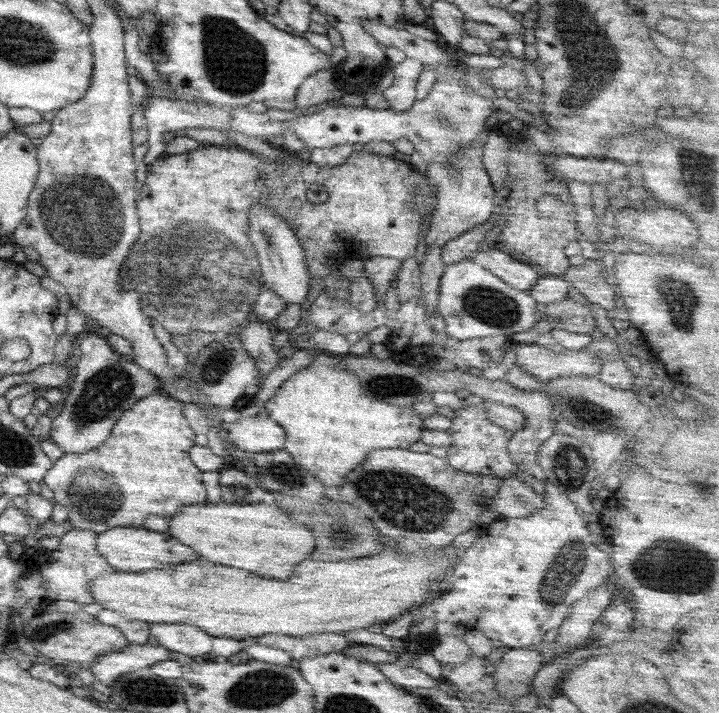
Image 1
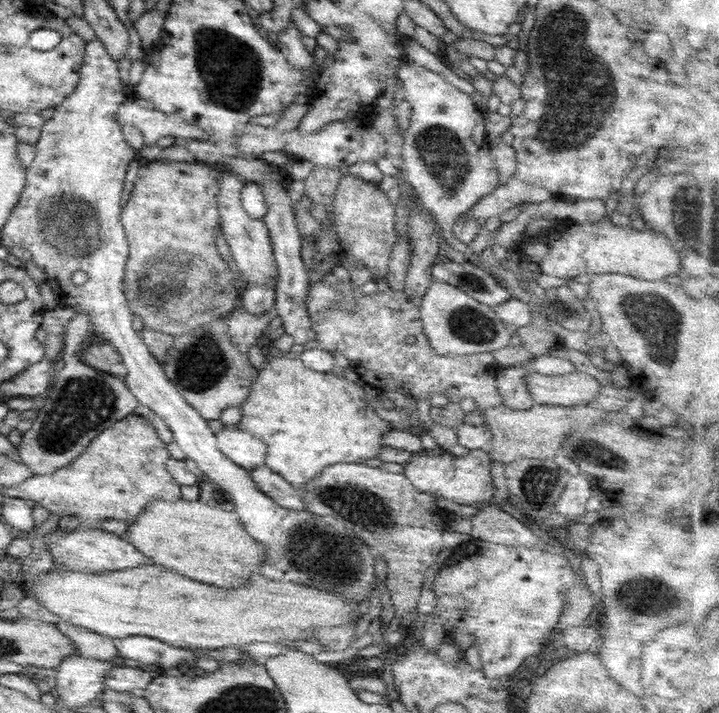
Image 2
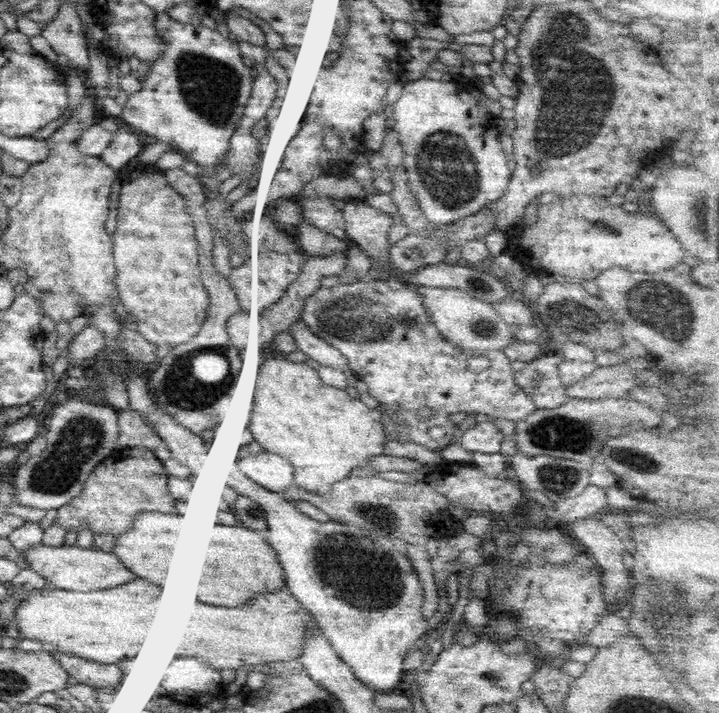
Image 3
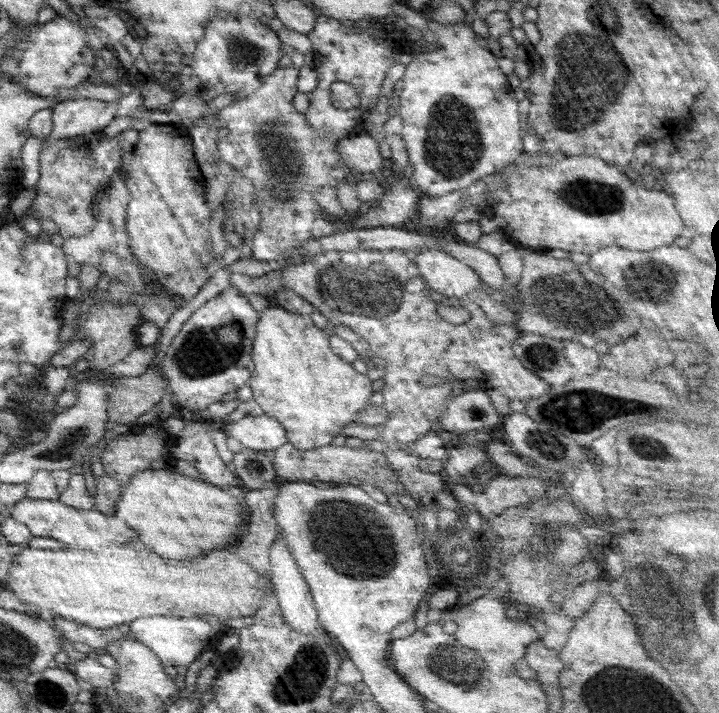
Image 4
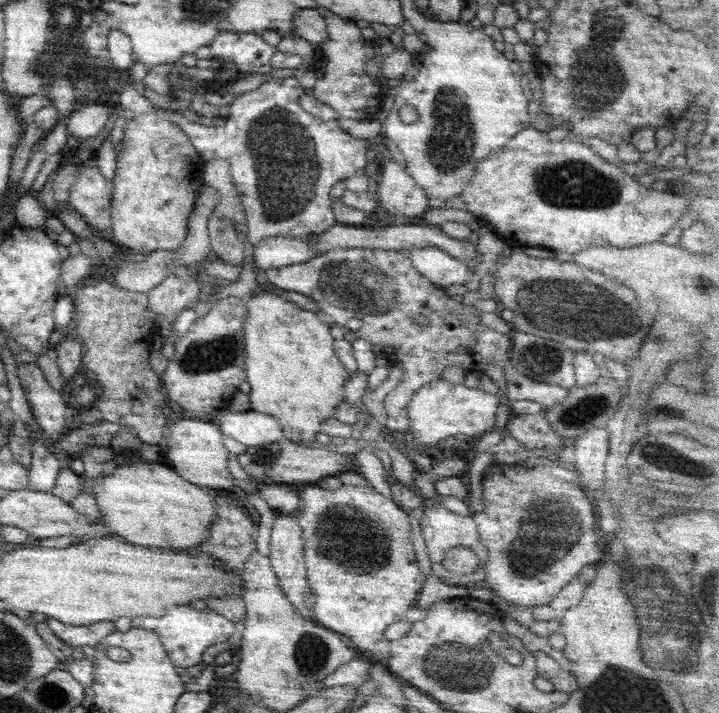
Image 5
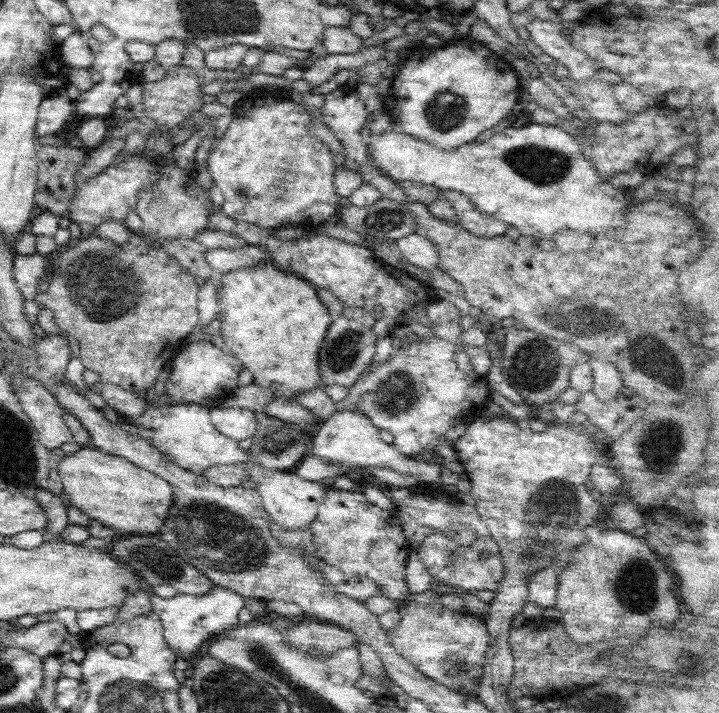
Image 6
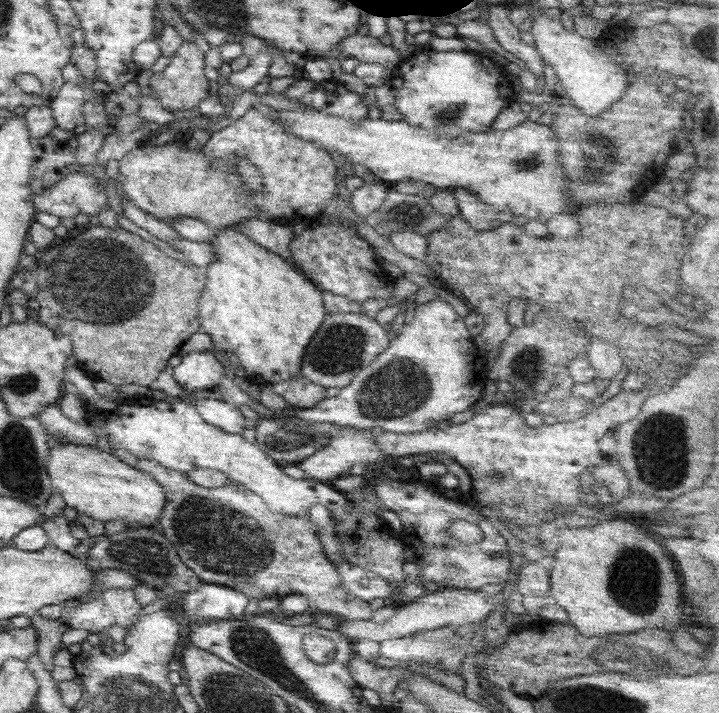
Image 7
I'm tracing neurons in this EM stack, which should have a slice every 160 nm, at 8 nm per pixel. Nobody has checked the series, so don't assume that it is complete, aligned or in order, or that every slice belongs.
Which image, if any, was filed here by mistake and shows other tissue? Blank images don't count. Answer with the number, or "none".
none

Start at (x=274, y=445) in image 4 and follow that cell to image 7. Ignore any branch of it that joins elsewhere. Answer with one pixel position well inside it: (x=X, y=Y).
(x=227, y=418)

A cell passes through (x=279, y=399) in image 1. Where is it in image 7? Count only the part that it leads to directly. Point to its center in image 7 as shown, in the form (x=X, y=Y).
(x=255, y=305)

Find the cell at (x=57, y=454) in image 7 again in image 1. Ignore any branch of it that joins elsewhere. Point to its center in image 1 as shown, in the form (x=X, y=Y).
(x=262, y=539)

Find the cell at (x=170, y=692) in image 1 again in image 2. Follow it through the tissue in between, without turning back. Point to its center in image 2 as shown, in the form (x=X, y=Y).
(x=128, y=712)

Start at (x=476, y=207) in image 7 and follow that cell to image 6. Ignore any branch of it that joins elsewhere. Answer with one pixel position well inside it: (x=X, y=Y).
(x=469, y=217)

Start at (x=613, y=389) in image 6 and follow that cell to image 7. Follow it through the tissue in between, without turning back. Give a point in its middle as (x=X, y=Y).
(x=605, y=359)

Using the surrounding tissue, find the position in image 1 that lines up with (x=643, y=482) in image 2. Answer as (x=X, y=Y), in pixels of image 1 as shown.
(x=665, y=454)

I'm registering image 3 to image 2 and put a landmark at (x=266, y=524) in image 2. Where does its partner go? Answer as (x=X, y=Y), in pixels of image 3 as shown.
(x=299, y=545)

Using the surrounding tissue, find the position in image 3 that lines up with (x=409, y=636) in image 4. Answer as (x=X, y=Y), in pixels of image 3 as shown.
(x=418, y=666)

